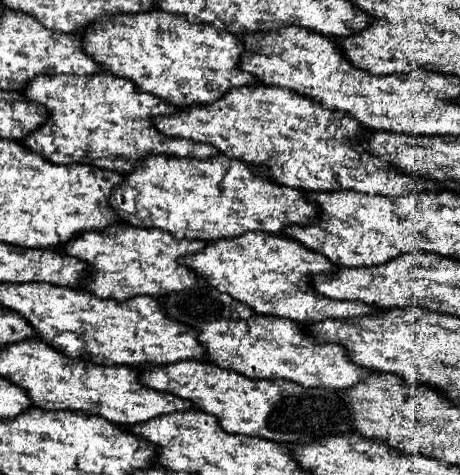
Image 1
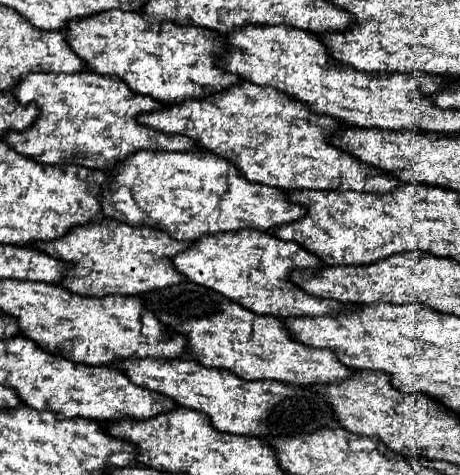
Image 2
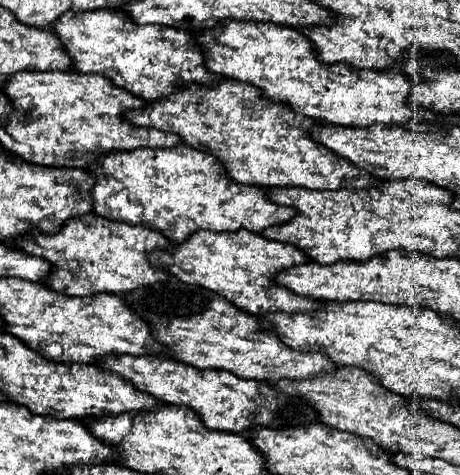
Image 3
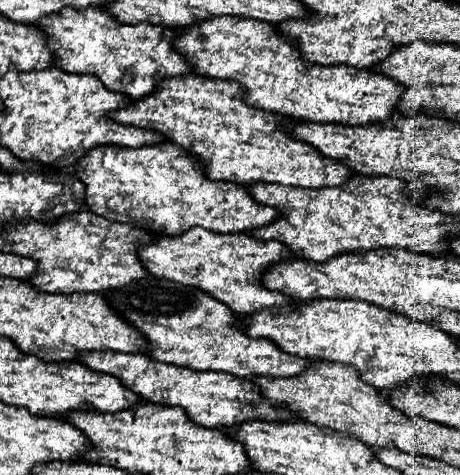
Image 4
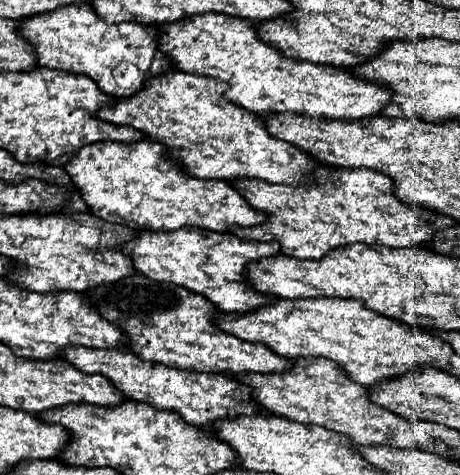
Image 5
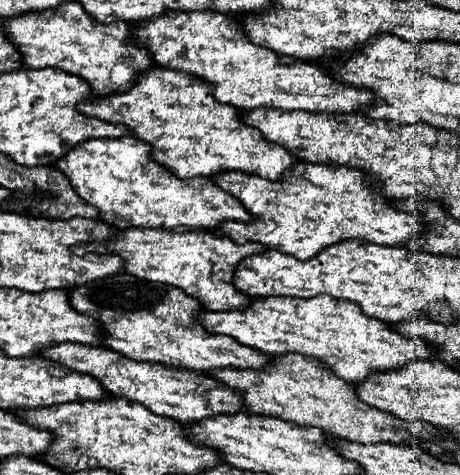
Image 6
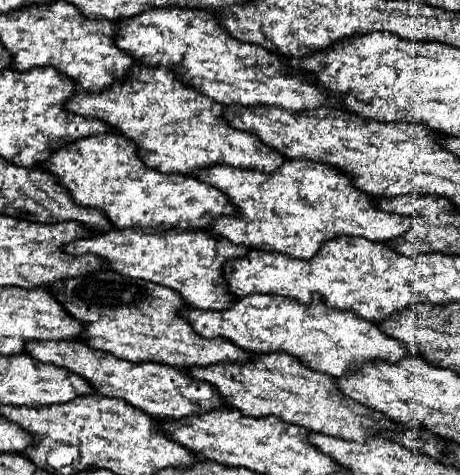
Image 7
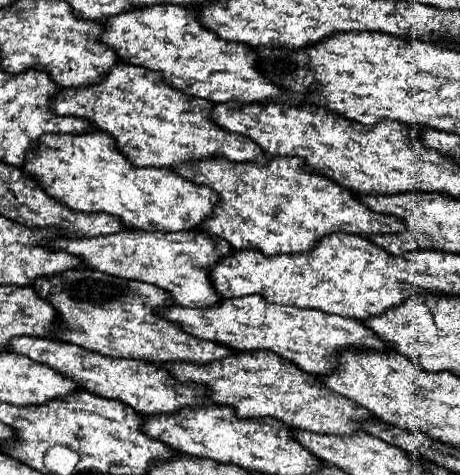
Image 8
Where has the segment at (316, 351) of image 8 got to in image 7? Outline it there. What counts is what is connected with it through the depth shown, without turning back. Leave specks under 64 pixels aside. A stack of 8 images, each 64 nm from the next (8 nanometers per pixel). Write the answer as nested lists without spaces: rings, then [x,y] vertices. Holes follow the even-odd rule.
[[[250,294],[246,298],[236,298],[236,304],[232,304],[232,308],[224,308],[224,312],[200,312],[194,308],[184,308],[182,316],[202,338],[226,338],[250,354],[286,352],[304,362],[304,366],[332,378],[344,376],[370,360],[398,362],[408,354],[402,342],[384,336],[374,322],[364,320],[354,312],[332,310],[318,298],[310,306],[302,306],[290,298]]]

